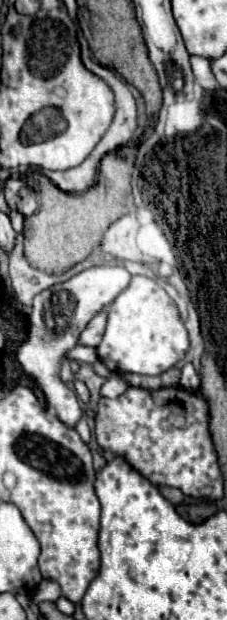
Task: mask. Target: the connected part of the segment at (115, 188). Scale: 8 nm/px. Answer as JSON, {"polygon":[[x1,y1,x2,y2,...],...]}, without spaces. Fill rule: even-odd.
{"polygon":[[123,145,119,149,115,149,113,153,107,153,101,159,99,165,99,179,93,187,89,187,85,193,77,195,77,193,65,193,61,189,57,189,57,185,53,185,45,175,41,173,33,173,29,177,29,185,33,189,39,189,39,211,33,217,25,219,25,257,27,261,35,267,41,269,45,273,65,273,67,269,71,269,73,265,77,265,79,261,85,261,87,255,101,243,103,233,107,231,107,227,113,223,113,219,119,219,121,215,125,215,127,211,131,211,133,203,131,203,131,169,133,169,133,161,135,161,135,149,129,145]]}

